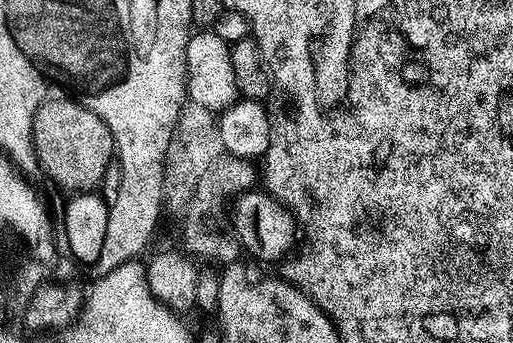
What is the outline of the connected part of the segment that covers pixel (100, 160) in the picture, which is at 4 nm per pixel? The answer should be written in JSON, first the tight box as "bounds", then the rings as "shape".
{"bounds":[33,96,116,194],"shape":[[[68,96],[47,97],[33,118],[34,153],[39,169],[68,194],[89,193],[98,188],[116,149],[107,123],[85,105]]]}

